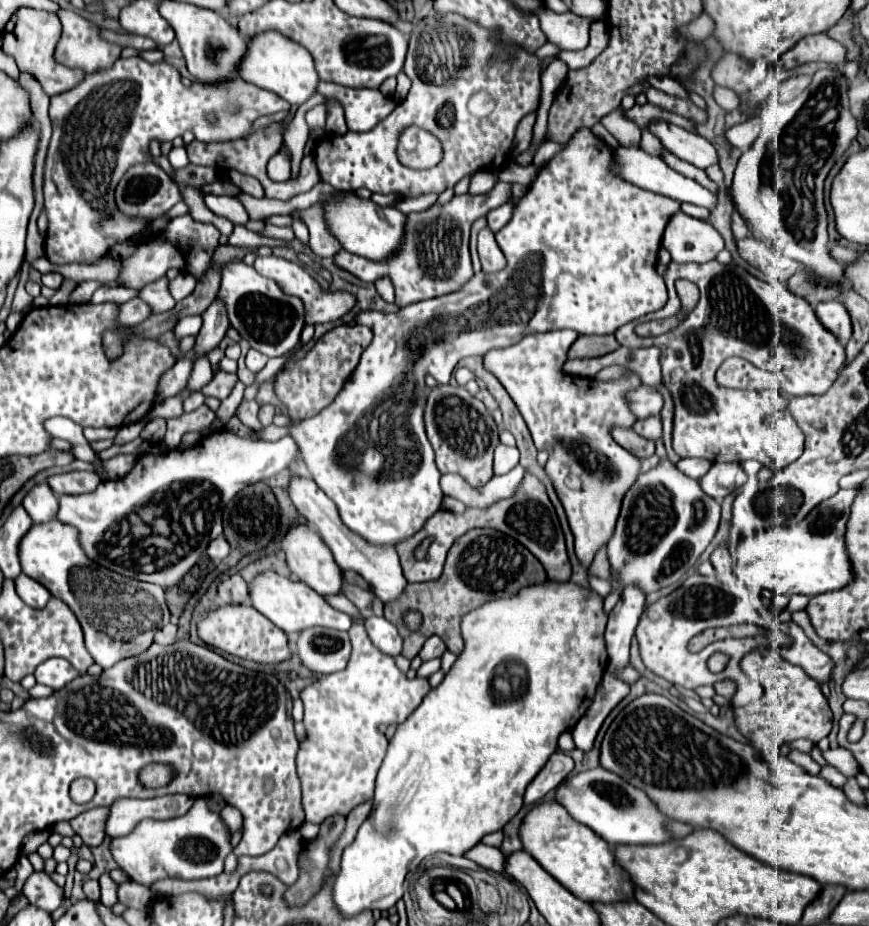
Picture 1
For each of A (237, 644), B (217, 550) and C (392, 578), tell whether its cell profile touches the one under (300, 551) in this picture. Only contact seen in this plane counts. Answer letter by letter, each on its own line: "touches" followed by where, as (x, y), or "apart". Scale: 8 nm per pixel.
A: apart
B: apart
C: touches (326, 546)

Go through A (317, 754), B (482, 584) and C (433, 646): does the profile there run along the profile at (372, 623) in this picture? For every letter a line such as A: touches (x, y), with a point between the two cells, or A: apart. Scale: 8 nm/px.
A: touches (373, 644)
B: touches (398, 631)
C: apart

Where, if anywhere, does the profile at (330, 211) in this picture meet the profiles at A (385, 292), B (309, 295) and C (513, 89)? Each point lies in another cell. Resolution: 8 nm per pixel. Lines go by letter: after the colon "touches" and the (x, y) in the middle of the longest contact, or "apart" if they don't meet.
A: apart
B: apart
C: touches (345, 190)

